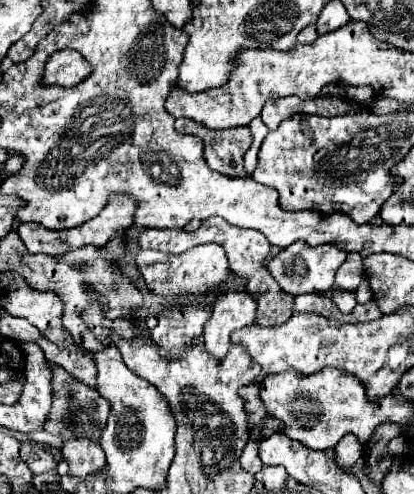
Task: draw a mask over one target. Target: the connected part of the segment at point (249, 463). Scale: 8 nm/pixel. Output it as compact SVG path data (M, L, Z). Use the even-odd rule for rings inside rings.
M251 438L245 446L245 452L241 456L241 468L251 472L251 474L257 474L261 468L263 468L263 462L259 458L259 440L257 438Z

